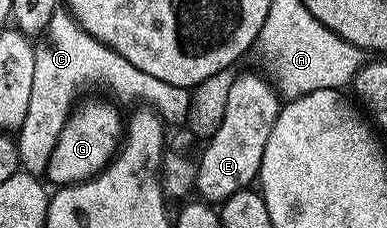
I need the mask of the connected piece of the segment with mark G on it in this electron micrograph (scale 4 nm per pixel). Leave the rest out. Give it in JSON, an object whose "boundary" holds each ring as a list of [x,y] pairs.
{"boundary":[[[89,100],[81,106],[69,117],[51,154],[44,173],[50,185],[64,186],[77,184],[80,180],[92,180],[108,166],[120,149],[123,139],[123,116],[121,120],[120,110],[109,100]]]}

